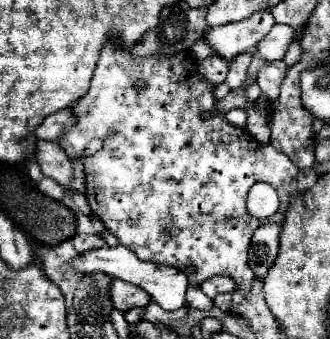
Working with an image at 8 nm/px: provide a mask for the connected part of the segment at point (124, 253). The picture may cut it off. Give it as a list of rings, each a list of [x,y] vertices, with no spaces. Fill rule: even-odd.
[[[118,245],[118,247],[102,247],[98,251],[88,251],[86,255],[80,255],[72,263],[80,273],[92,273],[92,271],[102,271],[110,277],[134,283],[148,291],[152,299],[166,311],[174,311],[186,305],[186,289],[188,289],[188,279],[182,271],[176,271],[176,267],[164,267],[158,263],[144,263],[140,261],[128,247]]]

